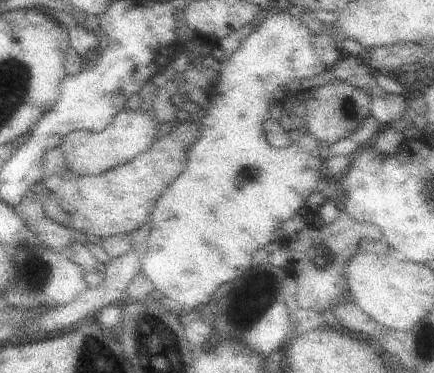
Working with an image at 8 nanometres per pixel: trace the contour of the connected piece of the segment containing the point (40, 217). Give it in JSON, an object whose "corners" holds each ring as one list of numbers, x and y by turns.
{"corners":[[29,191,18,204,17,210,30,226,30,229,35,234,38,234,45,246,48,245,49,249,61,252,72,242,83,245,93,240,85,233,73,227,65,226,50,217,45,210,44,203,38,198,37,191]]}

